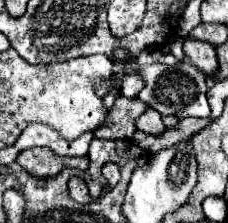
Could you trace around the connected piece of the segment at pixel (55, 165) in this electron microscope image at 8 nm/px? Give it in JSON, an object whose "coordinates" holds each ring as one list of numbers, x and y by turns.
{"coordinates":[[30,148,30,150,22,152,22,156,18,156,16,162,18,162,24,170,28,170,30,174,34,174,34,176,38,176,38,178,56,176,56,174,62,172,64,168,88,170,88,158,86,158,86,156,66,158,66,156,54,154,50,148]]}

